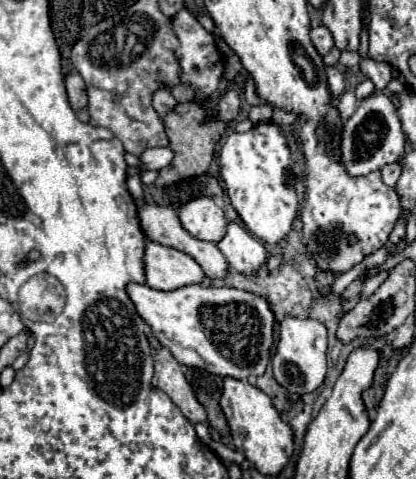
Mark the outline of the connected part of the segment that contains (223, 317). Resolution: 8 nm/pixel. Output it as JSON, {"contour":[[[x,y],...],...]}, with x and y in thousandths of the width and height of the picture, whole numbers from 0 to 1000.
{"contour":[[[305,595],[305,612],[329,641],[329,653],[344,670],[368,687],[368,699],[382,708],[392,724],[401,724],[416,745],[469,770],[488,770],[498,779],[526,787],[560,787],[560,791],[594,791],[599,783],[627,787],[651,754],[656,729],[656,683],[661,683],[661,653],[637,620],[565,603],[565,599],[512,599],[512,595],[450,595],[421,608],[377,608],[358,595]]]}

